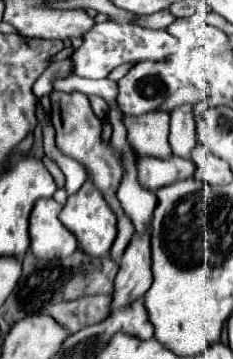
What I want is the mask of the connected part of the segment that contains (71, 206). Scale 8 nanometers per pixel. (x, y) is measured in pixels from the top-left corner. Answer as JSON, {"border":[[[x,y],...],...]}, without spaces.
{"border":[[[91,181],[83,183],[83,187],[67,199],[59,217],[61,217],[61,223],[69,227],[71,233],[77,237],[79,247],[85,253],[105,255],[113,247],[113,241],[117,237],[117,215],[111,211],[111,207],[103,199],[103,193],[97,187],[93,187]]]}

